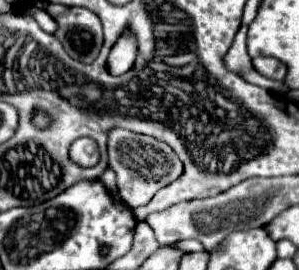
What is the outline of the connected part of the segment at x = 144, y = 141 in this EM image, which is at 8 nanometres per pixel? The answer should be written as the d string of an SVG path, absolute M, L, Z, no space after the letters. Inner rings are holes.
M118 127L110 129L110 133L108 133L108 155L110 155L110 167L118 175L120 197L130 207L144 205L152 199L152 195L156 193L156 169L160 171L160 169L166 169L168 165L174 165L176 179L184 171L182 161L178 159L178 155L174 153L174 149L170 145L166 145L164 141L158 141L154 137L138 135L138 133L126 131L126 129L118 129Z

